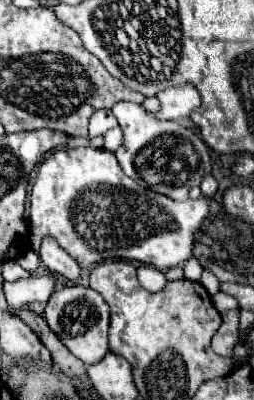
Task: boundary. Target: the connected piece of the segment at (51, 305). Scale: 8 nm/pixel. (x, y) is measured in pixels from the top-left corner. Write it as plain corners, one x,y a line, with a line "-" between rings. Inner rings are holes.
72,285
72,287
54,291
46,303
44,317
50,325
50,329
58,335
58,339
86,365
102,361
102,357
108,353
110,311
108,311
108,303
94,289
82,287
82,285

